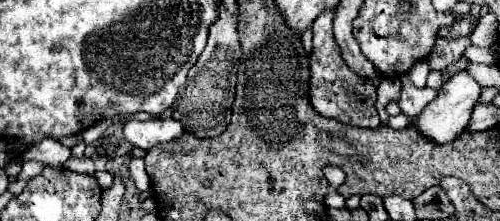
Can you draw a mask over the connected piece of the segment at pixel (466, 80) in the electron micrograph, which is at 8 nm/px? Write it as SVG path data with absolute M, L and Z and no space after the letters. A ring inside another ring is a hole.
M459 72L457 76L453 76L451 80L447 80L447 84L441 88L441 92L437 92L437 98L425 106L425 110L417 116L413 128L429 142L435 144L449 144L453 140L457 140L457 136L465 130L467 120L471 118L473 106L477 104L481 86L475 84L475 80L471 76L467 76L467 72Z

